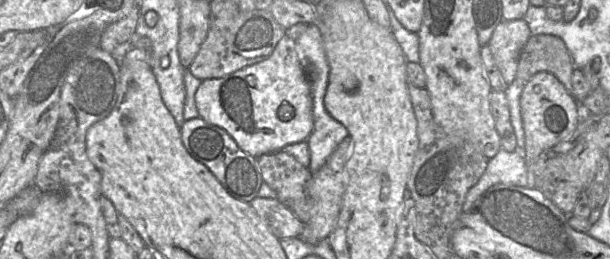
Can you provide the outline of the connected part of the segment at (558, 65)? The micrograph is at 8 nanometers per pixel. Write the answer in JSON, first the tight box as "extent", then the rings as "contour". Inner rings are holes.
{"extent":[517,34,575,92],"contour":[[[540,34],[531,36],[522,48],[517,77],[527,82],[538,72],[549,72],[571,92],[575,68],[572,56],[560,37]]]}

